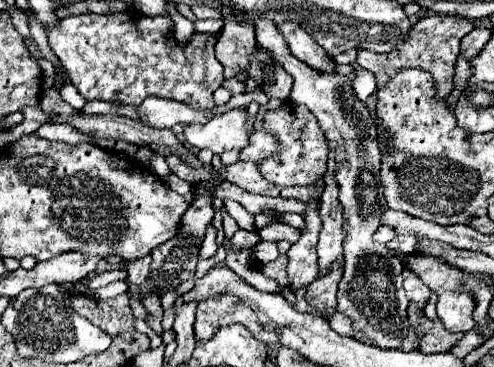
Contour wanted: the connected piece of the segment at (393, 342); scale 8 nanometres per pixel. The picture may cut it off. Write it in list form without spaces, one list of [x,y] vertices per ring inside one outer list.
[[[256,17],[256,40],[264,51],[268,51],[274,61],[278,65],[282,65],[292,77],[294,77],[294,87],[292,87],[292,101],[306,105],[318,119],[322,131],[326,133],[326,141],[332,143],[336,141],[336,145],[340,143],[340,149],[336,149],[336,161],[338,161],[338,169],[336,169],[336,181],[338,181],[338,199],[342,203],[342,217],[344,217],[344,275],[342,281],[338,285],[338,311],[342,315],[346,315],[348,319],[352,319],[354,329],[362,333],[364,339],[368,339],[370,343],[374,343],[376,347],[382,349],[400,349],[402,341],[408,335],[408,315],[406,315],[406,307],[408,307],[408,299],[406,293],[402,289],[402,261],[398,257],[390,257],[388,255],[388,247],[380,245],[372,239],[372,235],[376,233],[376,229],[380,227],[380,215],[388,209],[386,201],[384,201],[384,185],[380,185],[380,149],[378,149],[378,125],[370,115],[368,105],[360,105],[360,101],[356,101],[356,95],[352,93],[352,77],[344,77],[344,75],[326,75],[326,73],[318,73],[312,67],[304,65],[302,61],[298,61],[284,37],[280,35],[280,31],[276,29],[276,25],[272,21],[264,21],[262,17]]]

